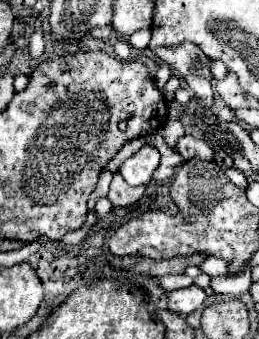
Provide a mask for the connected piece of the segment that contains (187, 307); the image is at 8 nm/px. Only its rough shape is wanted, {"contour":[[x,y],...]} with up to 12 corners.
{"contour":[[198,286],[172,290],[168,308],[190,314],[206,302],[206,292]]}

